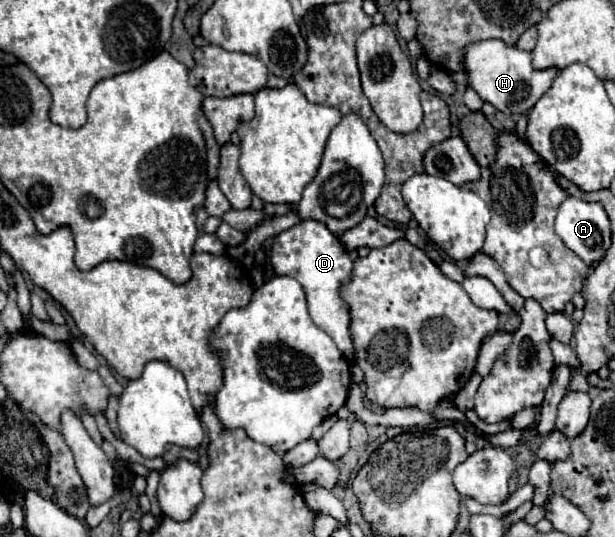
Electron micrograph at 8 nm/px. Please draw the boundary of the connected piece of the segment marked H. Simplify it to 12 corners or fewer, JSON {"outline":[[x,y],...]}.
{"outline":[[501,40],[467,46],[469,86],[505,114],[523,114],[557,68]]}

